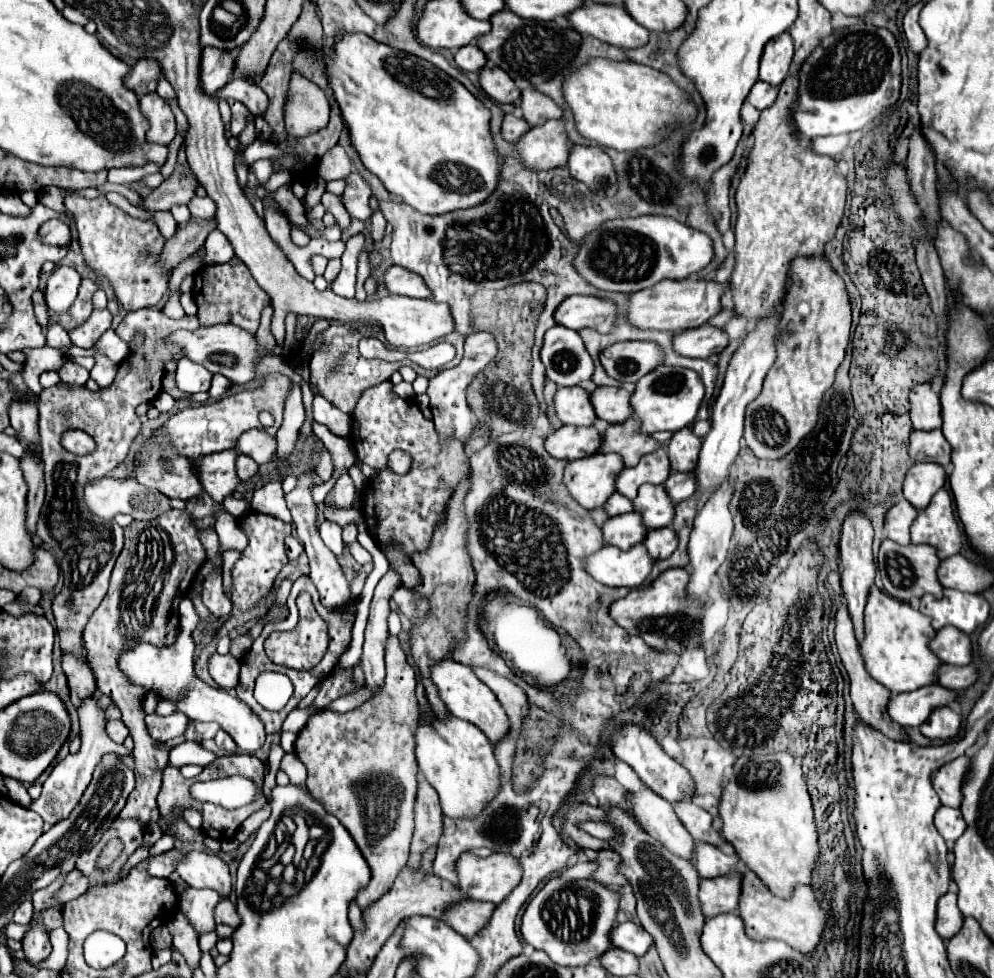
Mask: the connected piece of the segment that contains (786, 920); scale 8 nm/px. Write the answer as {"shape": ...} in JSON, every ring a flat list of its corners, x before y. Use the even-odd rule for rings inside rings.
{"shape":[[748,870,742,874,738,916,744,920,748,938,782,940,802,954,808,954,818,946,818,942,822,938,822,930,826,926,826,912,816,902,810,886,798,884,790,898,778,898,768,888,764,888,764,884,758,880,758,876,754,872,748,872]]}

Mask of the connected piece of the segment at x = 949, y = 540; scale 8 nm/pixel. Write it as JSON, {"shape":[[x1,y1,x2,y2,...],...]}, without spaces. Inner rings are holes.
{"shape":[[942,488,930,504,918,512,910,526,912,544,928,544,938,550,938,558,944,560,958,554,962,544,962,528,954,516,952,498,946,488]]}

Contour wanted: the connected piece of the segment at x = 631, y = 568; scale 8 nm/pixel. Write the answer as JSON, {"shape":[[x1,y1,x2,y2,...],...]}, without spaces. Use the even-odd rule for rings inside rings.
{"shape":[[636,544,630,550,604,546,598,552,586,556,586,572,604,586,638,588,652,570,652,560,644,544]]}

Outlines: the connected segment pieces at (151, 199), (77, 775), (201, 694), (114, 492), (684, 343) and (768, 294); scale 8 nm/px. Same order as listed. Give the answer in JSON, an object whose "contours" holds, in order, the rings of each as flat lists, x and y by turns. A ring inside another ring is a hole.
{"contours":[[[176,166,174,174,158,188,152,188,152,192,140,198,140,202,146,210,170,210,172,206,188,204,194,198,196,186,198,182,194,180,194,174,186,166]],[[86,700,82,704,82,708,78,710,80,714,80,730,82,730,82,748,78,750,78,754,68,754,62,762,58,762,54,766,54,770,50,772,50,776,46,778,44,782,44,788,42,788,42,794,38,800,32,802,30,810,38,812,44,822,48,824,56,824,60,820,64,820,66,816,70,816,70,812,76,808,76,804,80,802,80,796,84,794,86,786,90,784,92,780,92,772,100,760,100,756,104,756,106,752,120,752,120,755,132,755,132,753,124,747,124,745,116,744,108,738,108,734,104,732,104,724,106,724,106,718,104,718,104,712,96,706,96,700]],[[182,598,179,604,178,617,181,632,172,646,152,646,148,642,138,642,134,648,124,650,118,656,118,666,126,674,126,678,134,684,144,688,146,692,156,692,162,700,172,700,176,704,176,710,186,714,190,720,200,720,200,722,218,722,224,732,232,736,232,740,238,744,240,750,244,752,256,752,264,740,266,740,266,730,264,722,260,716,242,700,236,696,228,694,222,688,212,688,204,680,200,680,194,672,192,656,194,656,194,640,192,640,192,628,198,622,196,610,192,606,190,598]],[[96,478,90,480,84,488,84,502,88,510,100,518,114,520,116,514,130,514,136,520,150,520,154,516,160,516,162,512,170,510,168,498,160,492,154,492,150,488,142,488,136,480,116,480,116,478]],[[700,326,694,330,684,330,674,334,672,346,674,352,686,358,708,358,710,354,718,354,726,348,728,334,714,326]],[[788,76,778,92,778,138,786,144,786,152,778,152,776,148,752,148,762,152,750,152,746,170,736,188,736,208,738,220,734,226,736,244,734,244,734,270,730,274,730,292,734,302,734,312,740,318,748,320,748,326,756,326,760,320,766,320,778,312,784,300,786,274,790,262,796,256,812,258,820,254,822,246,826,246,840,224,846,204,846,180,834,174,834,160,830,156,818,156,808,148,806,140,794,140,790,136,790,124,786,124,786,112,790,112,790,104,794,102,794,92,798,88,798,80]]]}

